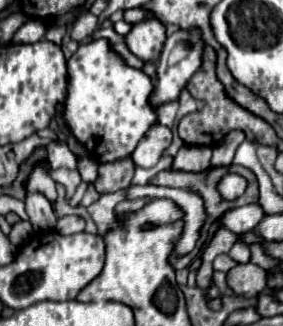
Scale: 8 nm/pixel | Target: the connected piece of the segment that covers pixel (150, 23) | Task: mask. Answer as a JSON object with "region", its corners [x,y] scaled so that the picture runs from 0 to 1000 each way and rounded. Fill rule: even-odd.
{"region":[[[537,52],[537,58],[509,58],[509,71],[481,71],[466,83],[466,95],[445,107],[445,138],[495,181],[544,193],[565,175],[580,120],[587,120],[580,71]]]}

